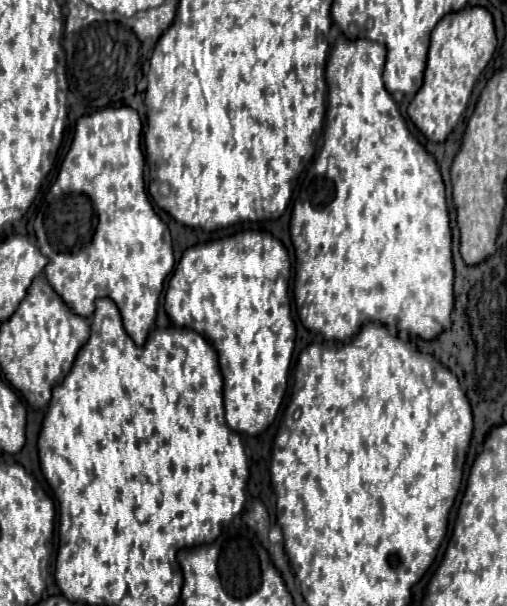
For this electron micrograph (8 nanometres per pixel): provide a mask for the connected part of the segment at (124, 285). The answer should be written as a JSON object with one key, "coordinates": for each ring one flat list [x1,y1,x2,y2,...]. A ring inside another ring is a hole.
{"coordinates":[[110,107,82,115,76,123,74,141,60,165,60,173,46,195,48,211,44,225,34,227,38,249,48,259,44,267,46,279,66,305,74,313,90,317,94,313,94,301,98,297,110,297,118,305,124,327,136,345,144,345,156,319,164,281,174,269,170,231,146,195,141,141,142,123,138,113,130,107]]}

